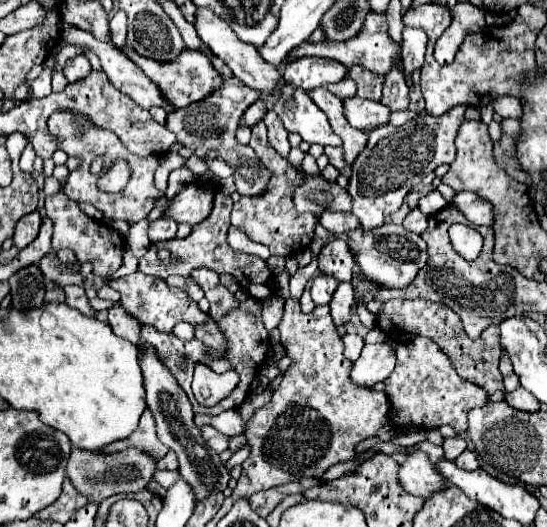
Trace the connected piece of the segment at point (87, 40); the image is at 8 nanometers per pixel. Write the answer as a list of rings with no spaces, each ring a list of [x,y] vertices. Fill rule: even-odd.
[[[62,22],[62,38],[66,38],[70,44],[78,44],[78,46],[82,46],[84,50],[92,50],[98,58],[100,58],[100,62],[102,62],[102,68],[104,68],[104,72],[110,76],[110,82],[120,90],[120,92],[126,92],[134,102],[138,102],[142,108],[146,108],[146,110],[150,110],[150,108],[154,108],[154,106],[160,106],[160,108],[164,108],[168,114],[170,112],[174,112],[176,108],[164,98],[164,94],[160,92],[160,88],[124,54],[124,52],[120,52],[118,48],[114,48],[112,44],[108,44],[108,42],[100,42],[100,40],[96,40],[94,36],[90,36],[90,32],[86,32],[86,30],[78,30],[78,28],[74,28],[74,26],[68,26],[68,24],[64,24]]]

